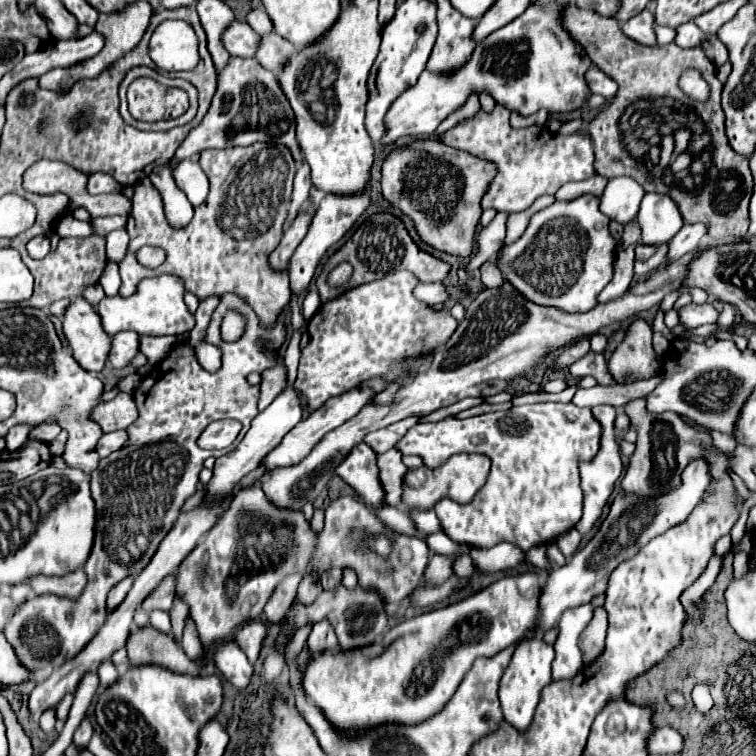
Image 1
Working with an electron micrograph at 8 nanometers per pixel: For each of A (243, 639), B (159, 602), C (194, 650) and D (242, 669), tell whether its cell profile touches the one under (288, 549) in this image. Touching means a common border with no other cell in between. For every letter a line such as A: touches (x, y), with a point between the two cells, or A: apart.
A: touches (243, 625)
B: touches (174, 584)
C: touches (197, 629)
D: touches (223, 642)

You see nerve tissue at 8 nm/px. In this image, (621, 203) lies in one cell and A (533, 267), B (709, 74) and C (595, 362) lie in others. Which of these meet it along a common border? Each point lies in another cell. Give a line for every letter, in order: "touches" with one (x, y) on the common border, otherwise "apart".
A: touches (602, 211)
B: touches (630, 177)
C: apart

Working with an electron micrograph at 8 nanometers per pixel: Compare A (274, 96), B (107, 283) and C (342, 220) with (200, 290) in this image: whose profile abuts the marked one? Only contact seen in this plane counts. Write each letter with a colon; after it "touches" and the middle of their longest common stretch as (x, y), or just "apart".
A: touches (254, 143)
B: touches (120, 278)
C: touches (288, 280)

